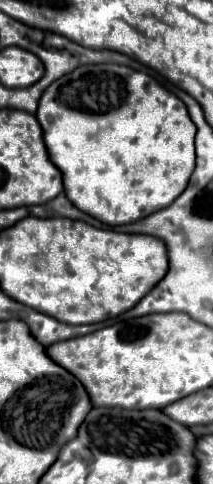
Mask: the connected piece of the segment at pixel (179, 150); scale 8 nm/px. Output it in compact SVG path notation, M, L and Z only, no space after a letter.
M91 64L91 66L79 66L77 70L73 70L71 74L65 74L63 78L55 80L41 96L39 100L39 110L37 110L37 120L43 128L43 138L45 138L45 146L49 152L49 158L53 160L53 164L61 170L63 174L63 186L65 186L65 194L67 198L83 212L91 214L93 218L101 220L103 224L109 226L121 226L121 224L131 224L137 222L161 208L167 208L167 204L171 204L187 186L189 176L193 174L195 168L195 124L191 122L191 118L187 116L187 108L185 104L171 94L169 90L165 90L155 78L151 78L149 74L137 72L129 66L121 66L121 64Z

